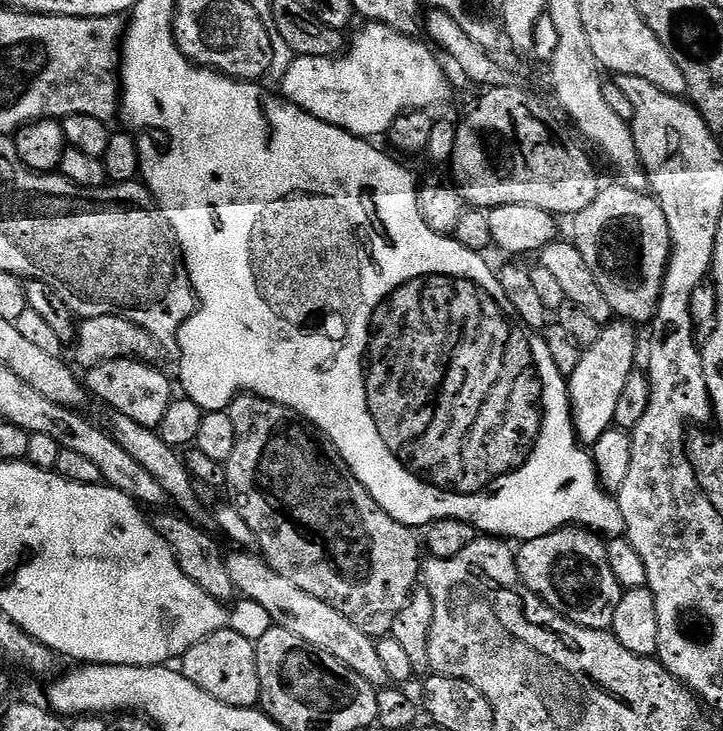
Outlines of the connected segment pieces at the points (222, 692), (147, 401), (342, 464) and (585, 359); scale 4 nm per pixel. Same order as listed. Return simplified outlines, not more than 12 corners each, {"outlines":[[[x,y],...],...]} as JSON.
{"outlines":[[[225,626],[184,652],[187,680],[226,706],[260,703],[256,646]],[[104,360],[86,388],[112,412],[159,429],[174,393],[142,360]],[[240,394],[226,492],[273,572],[387,637],[422,576],[332,439]],[[628,322],[601,327],[567,377],[572,424],[591,446],[637,367]]]}

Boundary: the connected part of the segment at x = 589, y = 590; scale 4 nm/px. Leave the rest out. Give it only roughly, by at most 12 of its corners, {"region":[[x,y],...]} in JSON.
{"region":[[579,526],[523,541],[528,589],[580,628],[611,629],[622,589]]}

